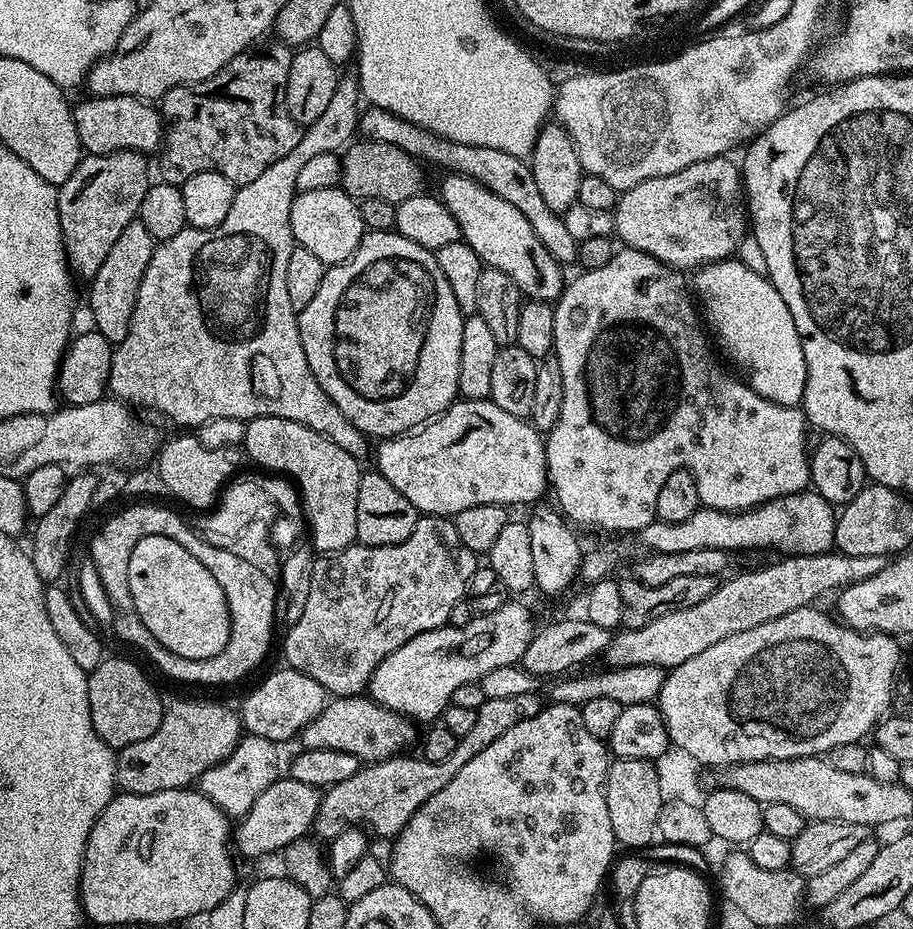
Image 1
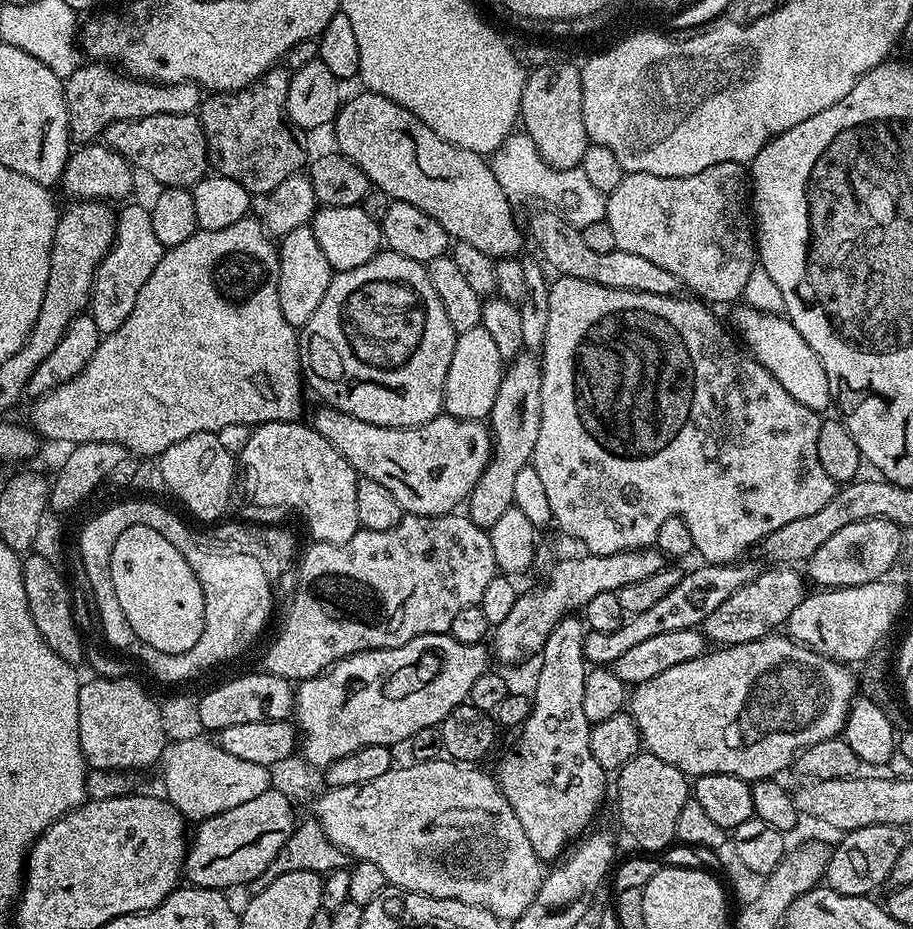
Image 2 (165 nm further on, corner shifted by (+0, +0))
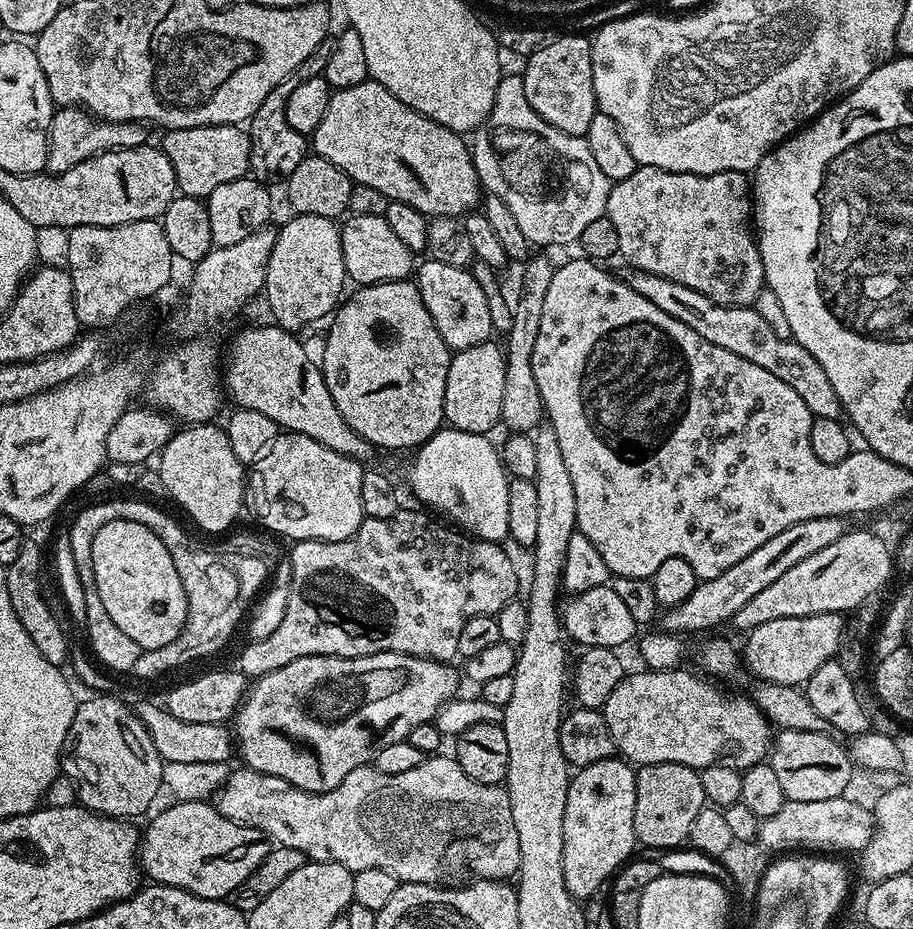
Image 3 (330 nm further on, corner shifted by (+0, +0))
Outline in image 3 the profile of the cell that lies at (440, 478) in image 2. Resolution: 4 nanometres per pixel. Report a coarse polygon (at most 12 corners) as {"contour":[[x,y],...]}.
{"contour":[[272,322],[222,360],[237,409],[367,461],[321,365]]}

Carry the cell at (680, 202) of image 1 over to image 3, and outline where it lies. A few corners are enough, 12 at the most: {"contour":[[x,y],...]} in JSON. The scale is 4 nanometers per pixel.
{"contour":[[637,166],[619,255],[719,304],[766,288],[743,172]]}

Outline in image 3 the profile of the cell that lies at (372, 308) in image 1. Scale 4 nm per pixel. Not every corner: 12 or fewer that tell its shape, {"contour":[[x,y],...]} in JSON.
{"contour":[[411,279],[337,307],[322,371],[373,449],[445,423],[452,352]]}

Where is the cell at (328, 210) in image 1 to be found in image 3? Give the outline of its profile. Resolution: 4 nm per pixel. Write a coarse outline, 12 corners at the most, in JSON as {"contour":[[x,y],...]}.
{"contour":[[383,216],[340,224],[353,285],[407,280],[414,253]]}

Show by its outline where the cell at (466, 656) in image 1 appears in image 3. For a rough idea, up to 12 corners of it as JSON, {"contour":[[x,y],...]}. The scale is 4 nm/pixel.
{"contour":[[303,656],[234,717],[247,767],[334,790],[457,695],[451,663]]}

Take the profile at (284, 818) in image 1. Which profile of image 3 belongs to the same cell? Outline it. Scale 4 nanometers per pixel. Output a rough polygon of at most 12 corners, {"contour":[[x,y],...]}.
{"contour":[[208,800],[149,822],[153,884],[222,900],[258,870],[268,837]]}

